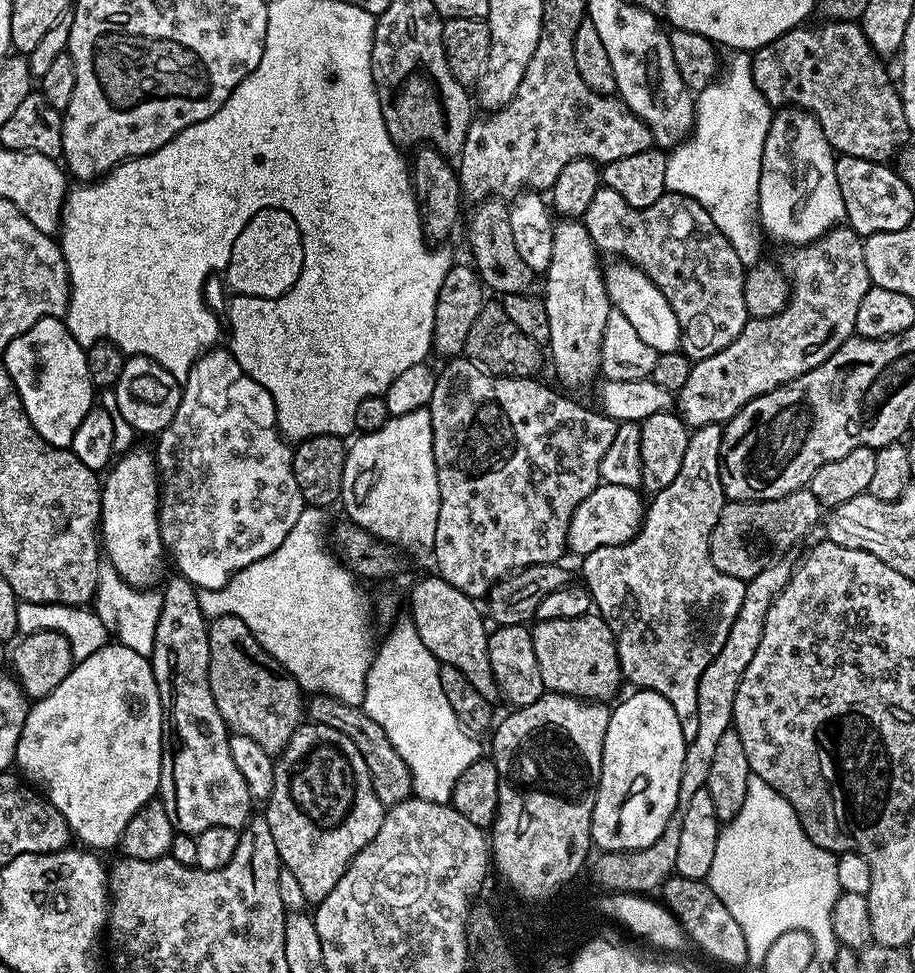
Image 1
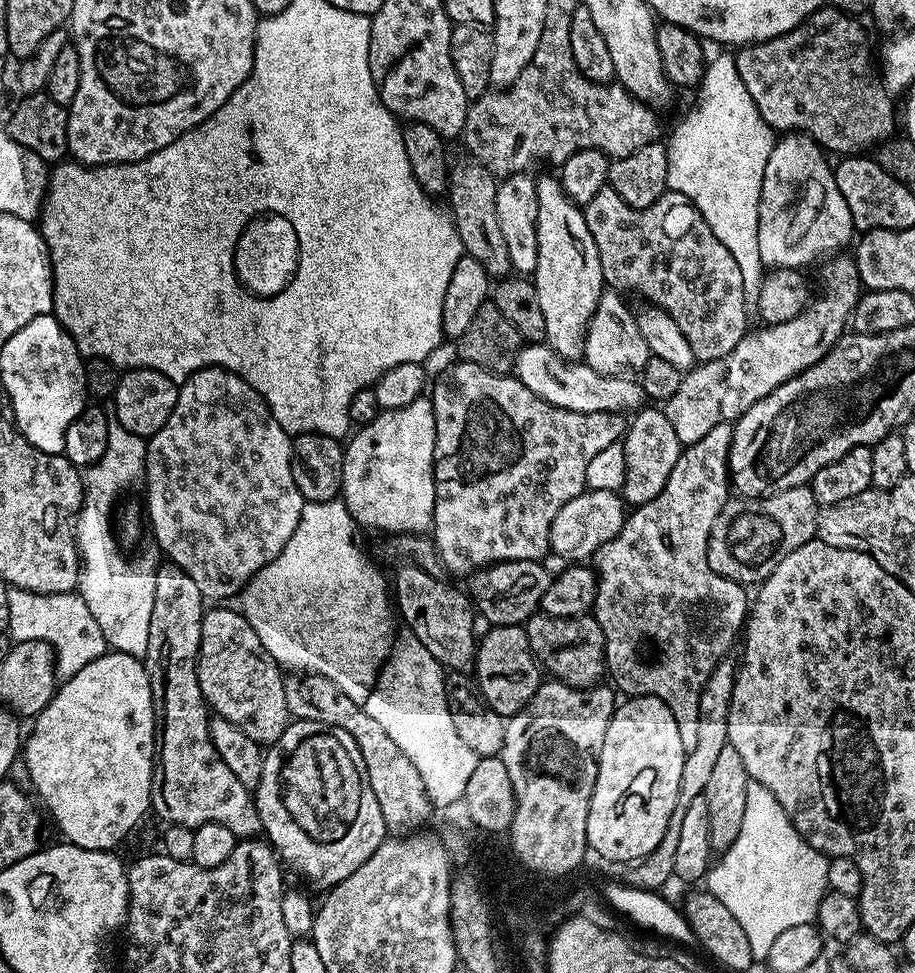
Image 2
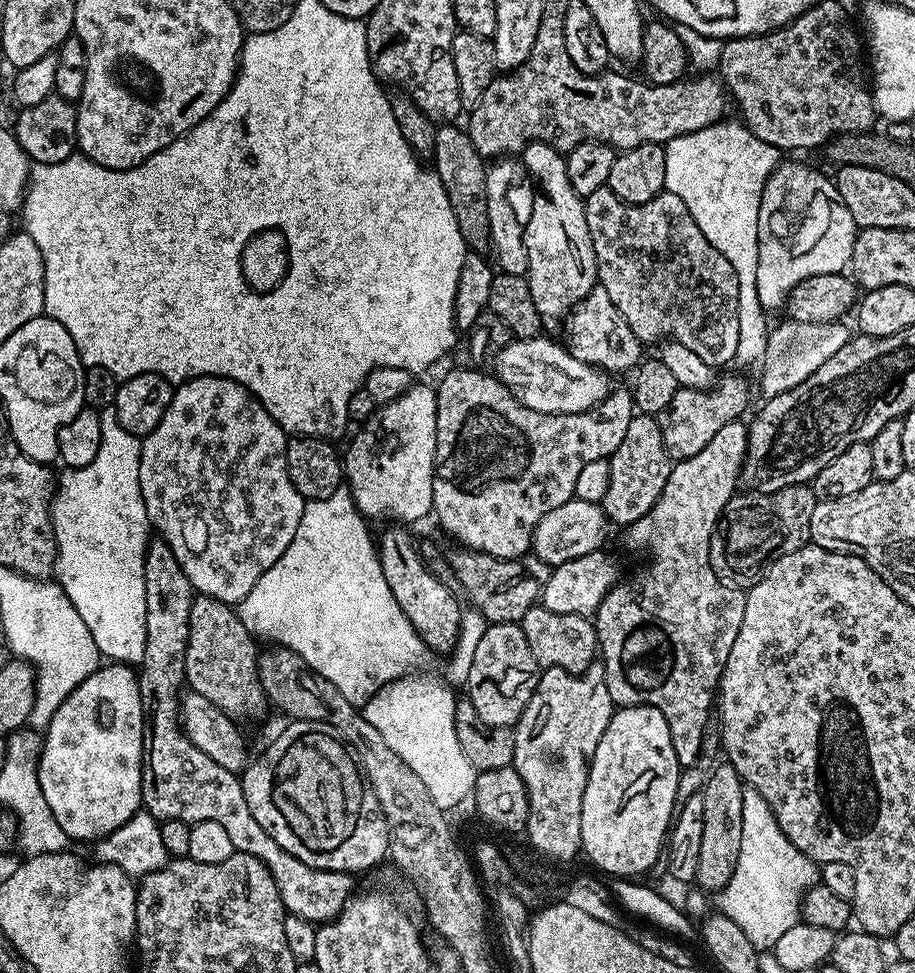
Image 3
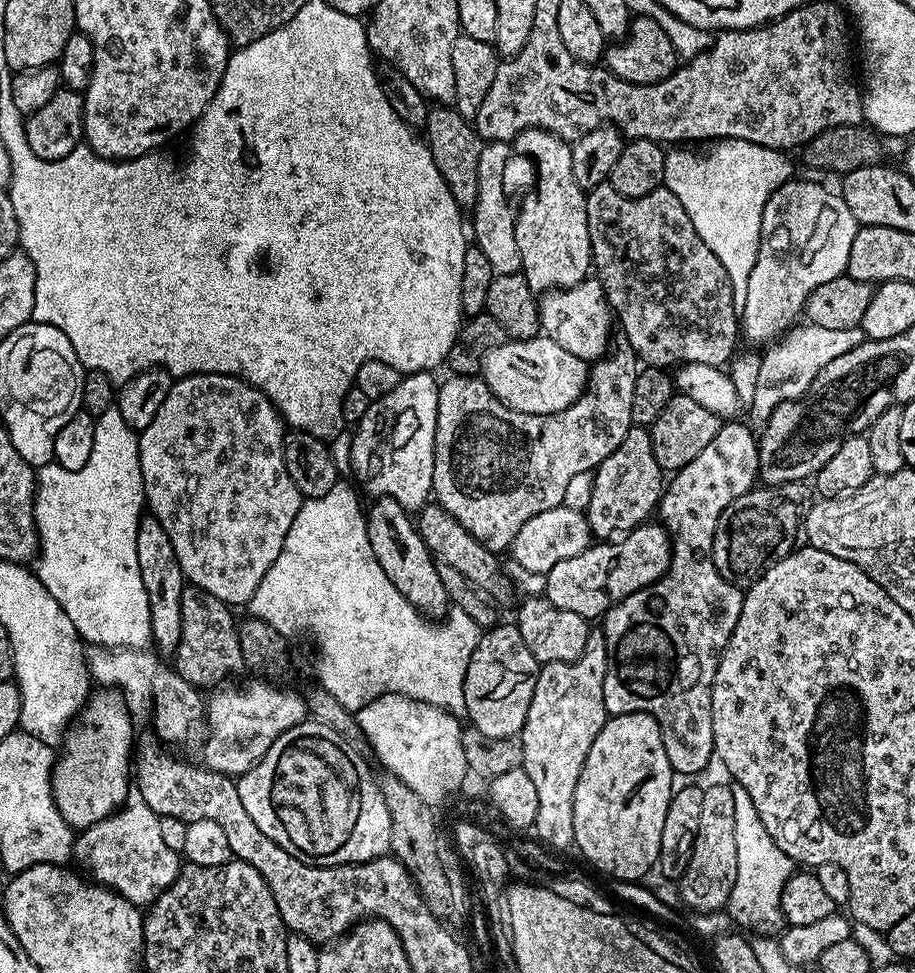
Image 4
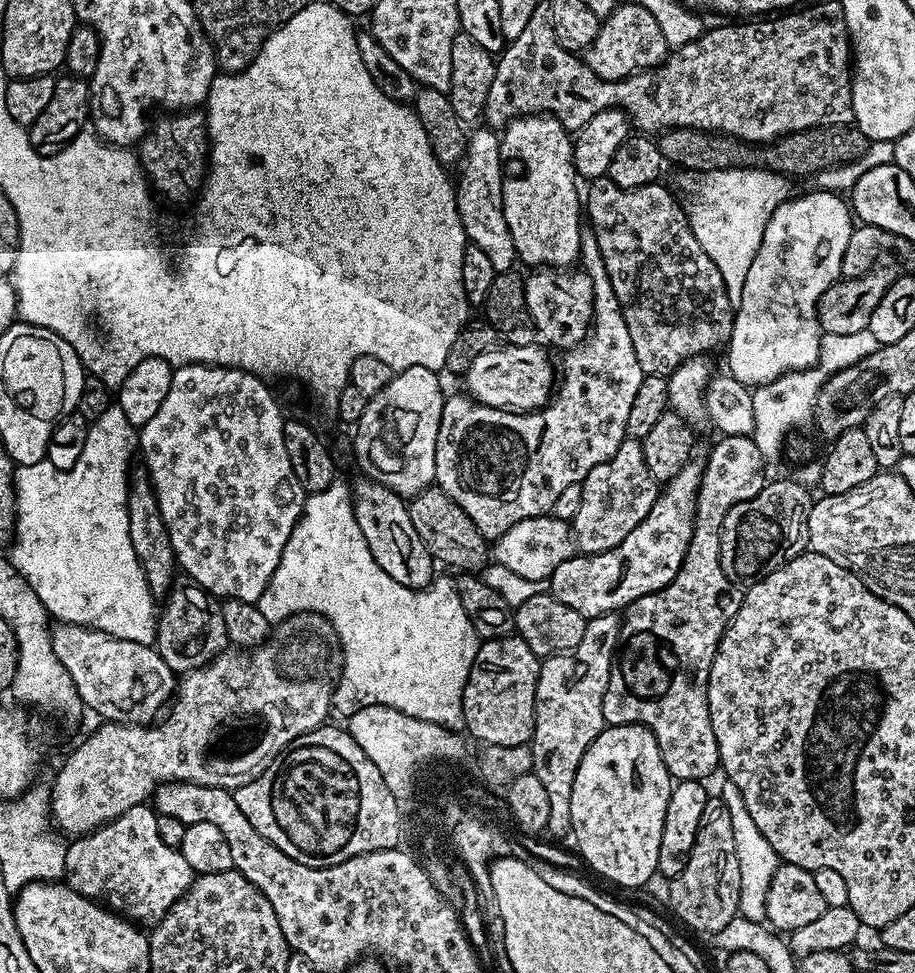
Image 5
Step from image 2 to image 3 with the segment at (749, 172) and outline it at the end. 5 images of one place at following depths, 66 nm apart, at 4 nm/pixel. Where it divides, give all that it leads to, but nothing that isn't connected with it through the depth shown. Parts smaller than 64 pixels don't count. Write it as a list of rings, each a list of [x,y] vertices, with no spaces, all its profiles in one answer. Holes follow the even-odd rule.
[[[727,120],[717,121],[715,124],[711,124],[710,127],[704,127],[700,131],[691,132],[688,135],[675,136],[674,139],[668,141],[665,145],[664,153],[666,154],[666,182],[664,183],[664,189],[667,192],[674,194],[676,197],[681,198],[682,202],[686,203],[688,209],[692,213],[694,222],[698,223],[698,228],[706,234],[706,240],[710,242],[716,250],[728,262],[731,263],[731,266],[734,267],[734,272],[738,276],[738,350],[736,351],[735,363],[741,365],[744,369],[752,373],[752,376],[758,376],[764,366],[764,360],[766,356],[767,340],[768,333],[770,331],[770,323],[768,324],[766,320],[766,310],[761,306],[761,303],[758,301],[758,206],[761,205],[762,190],[765,189],[765,184],[768,181],[770,174],[777,167],[782,160],[781,149],[774,146],[770,146],[769,143],[764,142],[762,139],[758,138],[753,134],[747,125],[741,121],[737,122],[726,122]]]

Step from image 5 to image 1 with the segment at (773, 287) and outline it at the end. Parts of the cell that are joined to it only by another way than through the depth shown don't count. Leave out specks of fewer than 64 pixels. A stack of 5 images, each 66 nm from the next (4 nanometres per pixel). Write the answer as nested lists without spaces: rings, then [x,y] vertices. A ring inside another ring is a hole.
[[[795,106],[781,107],[773,115],[761,162],[758,224],[765,237],[768,235],[780,244],[788,244],[784,246],[809,244],[845,219],[842,190],[838,190],[836,181],[836,162],[834,149],[828,145],[826,134],[822,134],[822,126],[815,116]]]

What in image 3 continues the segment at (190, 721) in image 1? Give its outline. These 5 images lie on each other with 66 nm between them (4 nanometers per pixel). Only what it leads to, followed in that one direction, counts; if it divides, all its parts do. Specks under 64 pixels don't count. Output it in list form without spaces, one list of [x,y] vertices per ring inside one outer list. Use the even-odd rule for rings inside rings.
[[[149,539],[148,549],[144,555],[144,577],[146,578],[146,654],[142,665],[142,671],[144,671],[144,676],[142,672],[142,688],[146,712],[150,717],[150,735],[146,740],[147,752],[140,787],[143,811],[151,812],[161,822],[181,820],[191,825],[207,820],[218,822],[218,826],[223,826],[226,834],[230,834],[230,842],[235,851],[258,858],[270,870],[270,874],[276,877],[276,885],[287,915],[308,920],[315,926],[333,919],[344,909],[344,905],[353,895],[353,877],[347,872],[311,868],[306,866],[306,862],[298,862],[294,854],[282,850],[282,846],[278,846],[278,842],[274,842],[274,838],[270,838],[270,834],[266,834],[266,830],[258,826],[254,814],[250,814],[250,806],[246,806],[246,794],[241,777],[218,766],[210,755],[204,754],[184,734],[184,729],[178,723],[178,701],[181,699],[182,689],[186,684],[184,667],[186,666],[186,646],[188,645],[188,627],[192,617],[194,589],[192,583],[186,578],[182,566],[178,566],[178,558],[174,558],[174,550],[170,550],[165,540]]]

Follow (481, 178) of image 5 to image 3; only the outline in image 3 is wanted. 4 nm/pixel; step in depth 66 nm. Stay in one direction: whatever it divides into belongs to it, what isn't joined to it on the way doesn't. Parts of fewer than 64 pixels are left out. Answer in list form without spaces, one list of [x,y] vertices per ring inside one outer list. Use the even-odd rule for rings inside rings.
[[[500,158],[496,165],[488,168],[486,178],[486,210],[488,211],[488,238],[490,252],[497,269],[506,274],[518,274],[527,277],[528,251],[524,241],[524,227],[534,210],[534,198],[537,193],[529,190],[524,196],[524,204],[512,204],[512,195],[516,192],[516,179],[522,176],[522,164],[516,158]]]

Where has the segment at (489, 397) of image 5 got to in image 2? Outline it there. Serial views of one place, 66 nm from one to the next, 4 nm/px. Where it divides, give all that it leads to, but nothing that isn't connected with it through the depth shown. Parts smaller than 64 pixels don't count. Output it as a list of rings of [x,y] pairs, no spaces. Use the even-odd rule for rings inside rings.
[[[547,343],[521,347],[516,356],[514,375],[522,382],[522,386],[526,386],[526,390],[530,390],[538,398],[556,408],[575,412],[628,414],[639,409],[646,400],[642,386],[635,379],[598,374],[589,364],[562,359],[554,349],[548,347]]]

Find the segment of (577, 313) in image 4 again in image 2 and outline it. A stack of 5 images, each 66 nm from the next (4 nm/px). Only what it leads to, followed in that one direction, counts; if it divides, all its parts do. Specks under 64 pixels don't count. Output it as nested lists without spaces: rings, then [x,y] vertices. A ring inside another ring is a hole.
[[[606,290],[601,294],[598,306],[588,324],[584,339],[583,363],[603,376],[635,377],[646,366],[650,355],[645,338],[639,333],[634,312],[624,305],[625,297],[616,290]]]

